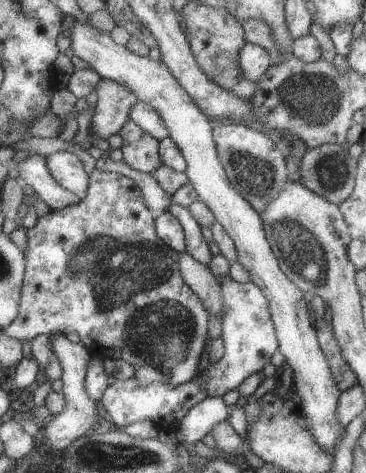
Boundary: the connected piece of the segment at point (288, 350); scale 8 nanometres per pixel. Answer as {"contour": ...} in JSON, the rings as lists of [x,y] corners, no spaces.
{"contour":[[[76,21],[74,26],[68,30],[68,33],[74,43],[72,47],[76,51],[76,55],[90,63],[93,69],[96,69],[104,79],[110,79],[124,83],[130,87],[142,102],[156,107],[161,112],[162,117],[167,122],[171,132],[171,137],[178,143],[180,150],[184,153],[189,164],[187,175],[193,186],[197,189],[200,198],[206,201],[210,208],[214,211],[217,219],[227,228],[228,233],[234,239],[239,250],[239,262],[251,274],[253,281],[264,289],[268,297],[271,299],[271,307],[275,316],[277,331],[279,333],[279,341],[281,344],[281,352],[287,358],[287,361],[294,369],[294,383],[298,389],[298,394],[302,398],[302,411],[306,416],[312,434],[319,441],[319,445],[332,456],[336,457],[341,446],[345,444],[344,437],[347,433],[347,427],[340,420],[339,406],[343,397],[336,377],[334,376],[329,358],[324,353],[321,340],[320,328],[314,319],[311,306],[308,306],[304,299],[305,292],[292,282],[287,273],[283,271],[280,259],[274,252],[271,240],[268,239],[267,228],[263,221],[263,215],[256,210],[252,203],[248,202],[246,196],[242,196],[240,191],[235,187],[228,174],[227,168],[224,166],[223,160],[220,158],[219,148],[215,139],[216,124],[212,122],[203,109],[196,104],[196,101],[189,95],[187,88],[176,78],[172,69],[163,61],[154,61],[152,57],[140,56],[138,53],[131,52],[126,45],[119,45],[113,39],[113,35],[107,32],[98,31],[92,23],[83,23]]]}

